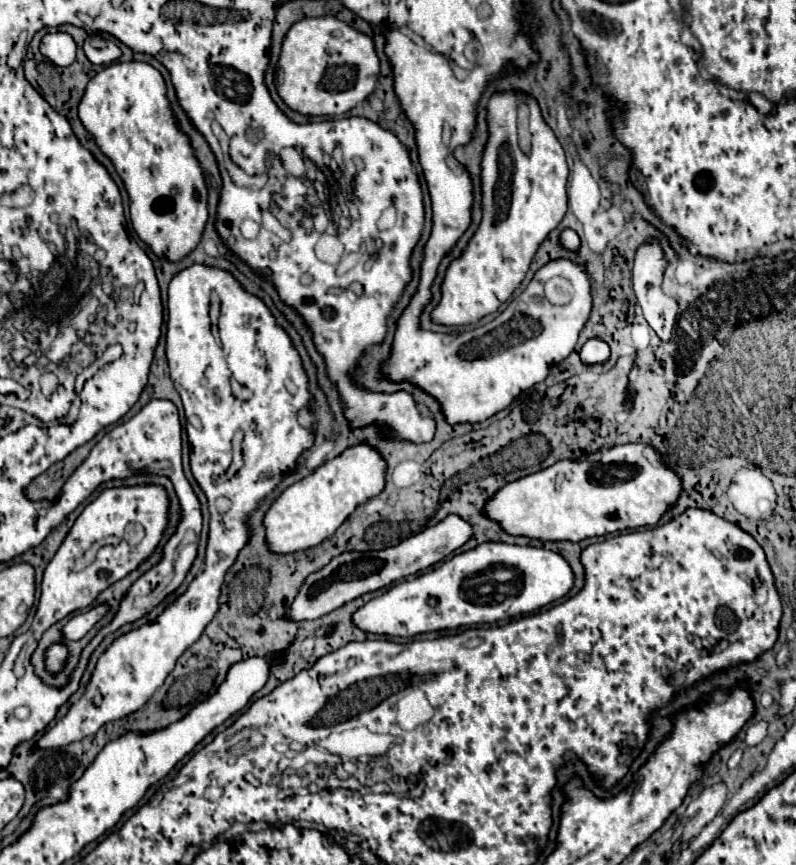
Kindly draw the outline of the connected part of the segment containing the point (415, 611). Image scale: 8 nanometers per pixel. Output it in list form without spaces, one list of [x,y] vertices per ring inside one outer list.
[[[488,542],[460,552],[440,566],[372,598],[352,614],[352,624],[362,632],[412,638],[422,632],[490,624],[534,612],[564,598],[572,586],[572,568],[558,552]]]

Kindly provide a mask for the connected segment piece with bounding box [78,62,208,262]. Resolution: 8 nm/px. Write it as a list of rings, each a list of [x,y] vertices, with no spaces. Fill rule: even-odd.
[[[118,62],[98,72],[86,86],[78,104],[78,118],[94,136],[98,148],[112,160],[130,196],[130,218],[140,240],[150,246],[158,258],[178,262],[188,256],[200,242],[208,220],[208,192],[202,168],[194,156],[188,136],[176,126],[174,114],[166,98],[166,84],[162,74],[144,62]],[[170,192],[176,192],[170,198]]]

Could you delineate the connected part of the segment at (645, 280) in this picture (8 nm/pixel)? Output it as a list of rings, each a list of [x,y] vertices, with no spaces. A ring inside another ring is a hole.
[[[656,242],[642,244],[636,252],[634,262],[636,300],[644,312],[646,322],[664,342],[668,342],[676,322],[678,302],[662,292],[660,282],[662,282],[662,260],[656,258]]]

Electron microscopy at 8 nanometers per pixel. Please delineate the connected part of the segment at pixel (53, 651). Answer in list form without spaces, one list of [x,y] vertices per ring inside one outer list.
[[[56,644],[46,652],[46,666],[50,672],[58,672],[64,660],[66,660],[66,648],[62,644]]]

